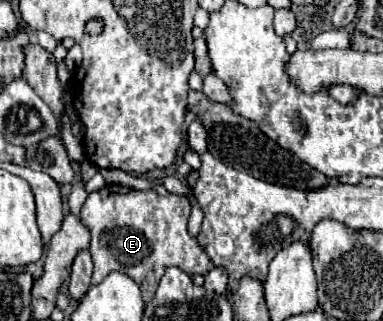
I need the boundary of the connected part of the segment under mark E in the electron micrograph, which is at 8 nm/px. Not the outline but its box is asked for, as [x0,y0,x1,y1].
[80,184,214,302]

